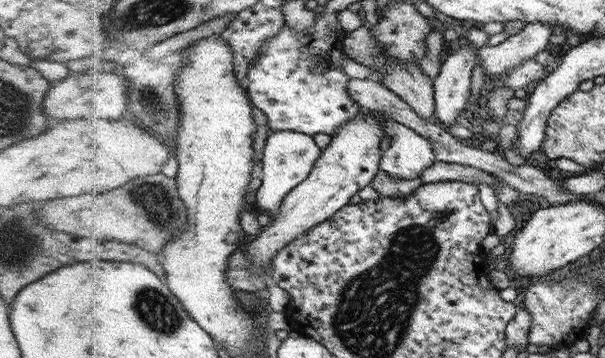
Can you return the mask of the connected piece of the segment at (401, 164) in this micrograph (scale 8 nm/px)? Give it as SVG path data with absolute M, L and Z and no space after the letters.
M391 119L384 120L382 129L384 130L384 135L391 138L391 146L382 155L380 170L384 170L389 176L398 179L414 179L421 176L425 168L436 164L435 150L432 149L431 141L428 138L421 136L407 125Z

